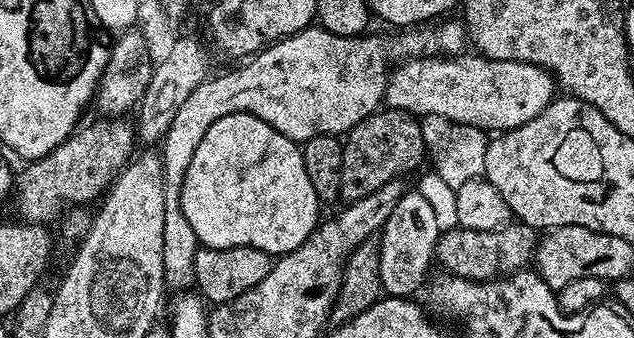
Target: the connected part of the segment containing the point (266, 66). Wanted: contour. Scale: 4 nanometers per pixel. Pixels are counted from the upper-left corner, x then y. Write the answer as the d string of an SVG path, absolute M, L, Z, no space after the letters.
M439 20L434 24L424 25L422 28L407 28L396 38L382 38L379 34L364 33L357 38L349 36L337 36L333 32L323 29L318 24L306 26L301 32L291 34L288 38L281 38L264 46L258 54L250 55L245 64L239 64L236 70L227 70L224 74L208 76L177 108L173 116L173 124L169 126L169 132L161 140L161 157L163 160L163 183L165 184L165 228L161 232L163 237L163 268L165 282L178 292L186 291L195 285L195 257L200 250L197 240L197 232L185 220L185 212L181 212L181 188L185 172L189 172L189 164L193 161L193 152L197 152L197 144L205 137L205 132L221 120L221 116L233 116L234 114L252 114L265 124L277 128L281 136L289 136L289 140L304 144L313 137L325 137L327 135L343 136L361 120L375 113L384 105L387 93L387 79L393 69L393 64L412 58L424 56L459 56L464 53L463 45L468 45L469 39L464 23L447 22L451 20Z

